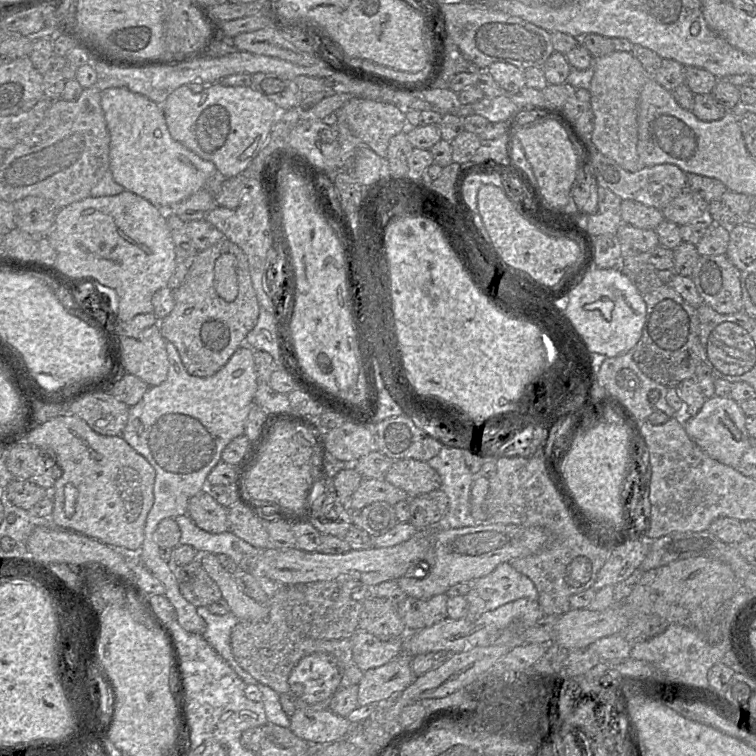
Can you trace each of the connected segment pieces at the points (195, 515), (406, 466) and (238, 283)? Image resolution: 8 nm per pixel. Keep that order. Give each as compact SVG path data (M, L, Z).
M207 489L189 499L187 515L199 528L211 534L229 531L227 508L220 505Z
M411 458L395 460L384 477L408 493L409 498L441 488L441 477L427 461Z
M225 237L197 253L183 283L173 290L173 298L173 310L159 321L160 332L175 345L183 365L193 376L209 377L219 371L245 343L259 316L247 257Z

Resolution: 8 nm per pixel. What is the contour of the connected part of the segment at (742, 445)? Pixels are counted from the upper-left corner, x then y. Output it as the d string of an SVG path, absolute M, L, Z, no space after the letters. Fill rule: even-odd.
M713 396L705 400L696 415L682 418L690 439L708 456L722 464L737 468L742 456L751 447L745 424L746 416L740 404L732 398Z

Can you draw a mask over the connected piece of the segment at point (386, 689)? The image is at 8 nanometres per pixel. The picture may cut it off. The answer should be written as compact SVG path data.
M401 653L392 661L365 671L358 684L358 705L365 706L371 703L378 703L390 697L396 697L405 690L416 678L411 668L412 658L408 654Z

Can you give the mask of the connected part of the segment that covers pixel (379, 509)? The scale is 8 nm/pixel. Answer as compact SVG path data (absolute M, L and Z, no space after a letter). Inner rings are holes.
M374 502L362 509L350 510L351 523L371 537L387 533L398 524L394 505Z

